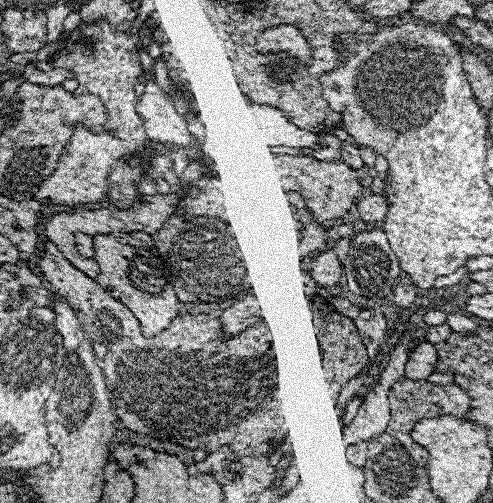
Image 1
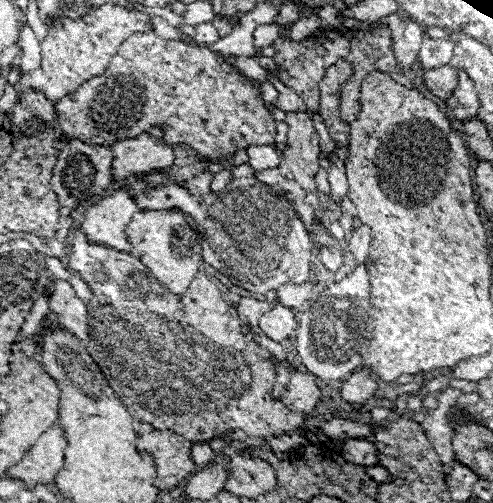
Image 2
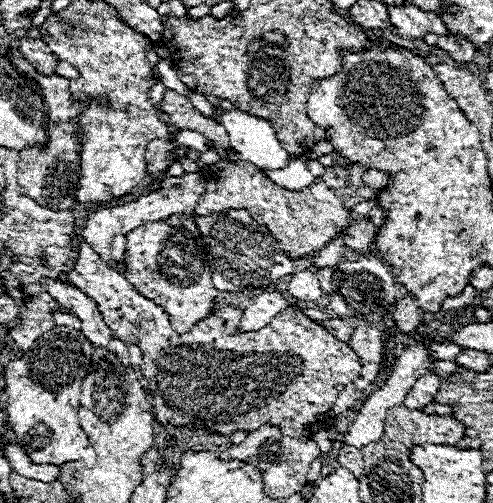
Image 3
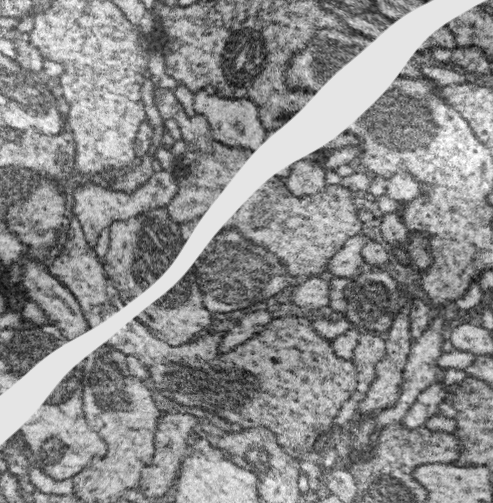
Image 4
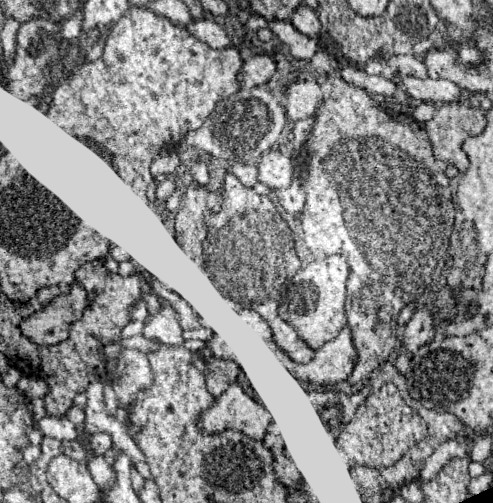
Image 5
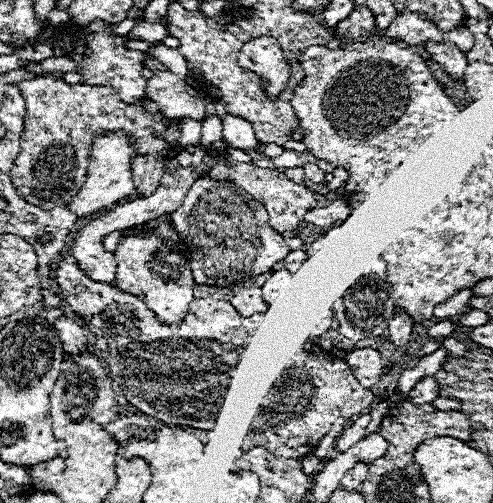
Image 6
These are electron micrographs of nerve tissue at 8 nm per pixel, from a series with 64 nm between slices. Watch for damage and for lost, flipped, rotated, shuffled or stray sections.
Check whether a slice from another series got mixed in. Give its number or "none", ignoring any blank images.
none

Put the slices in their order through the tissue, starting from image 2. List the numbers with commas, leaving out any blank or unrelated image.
2, 5, 6, 1, 3, 4

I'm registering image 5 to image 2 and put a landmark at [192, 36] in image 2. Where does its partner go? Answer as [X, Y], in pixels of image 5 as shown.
[132, 461]

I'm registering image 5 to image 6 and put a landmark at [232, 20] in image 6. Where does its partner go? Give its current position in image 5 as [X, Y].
[27, 364]

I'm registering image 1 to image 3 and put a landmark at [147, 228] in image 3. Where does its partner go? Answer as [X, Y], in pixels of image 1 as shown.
[110, 235]

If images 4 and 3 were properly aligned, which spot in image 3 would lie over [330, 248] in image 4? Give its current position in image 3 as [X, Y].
[318, 242]

